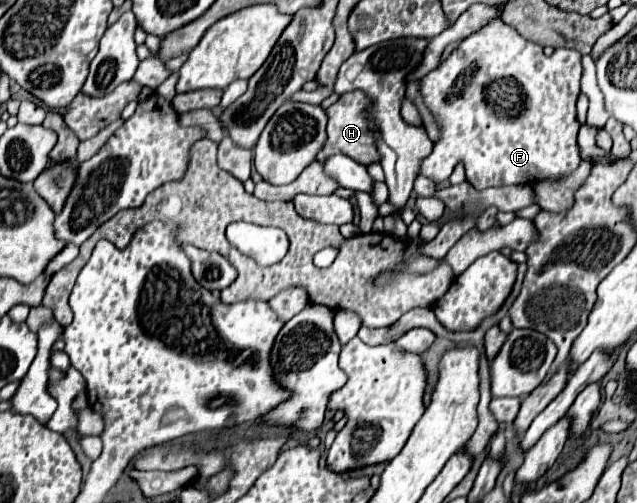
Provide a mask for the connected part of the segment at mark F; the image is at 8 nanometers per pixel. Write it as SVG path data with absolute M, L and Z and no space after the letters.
M493 20L489 22L485 28L481 28L479 32L471 34L469 38L465 38L459 48L439 66L435 68L433 72L429 72L423 80L421 80L421 92L423 92L423 98L425 98L425 104L431 108L431 112L435 114L437 122L439 122L439 128L441 128L441 140L435 144L433 152L429 158L423 160L421 164L421 174L435 180L437 184L447 180L451 176L451 172L455 170L457 164L463 164L465 166L465 176L467 176L467 182L475 188L475 190L485 190L489 186L513 186L513 184L533 184L533 182L539 182L543 178L563 178L567 176L569 172L573 172L581 158L579 158L579 148L577 148L577 132L579 132L579 122L577 122L577 110L575 110L575 104L577 104L577 98L581 94L581 86L579 86L579 80L581 80L581 74L583 74L583 66L581 66L581 54L575 52L575 50L569 50L569 48L559 48L551 54L551 58L547 58L543 54L543 46L535 44L535 42L529 42L525 40L523 36L519 36L515 32L515 28L507 26L505 22L501 20Z

